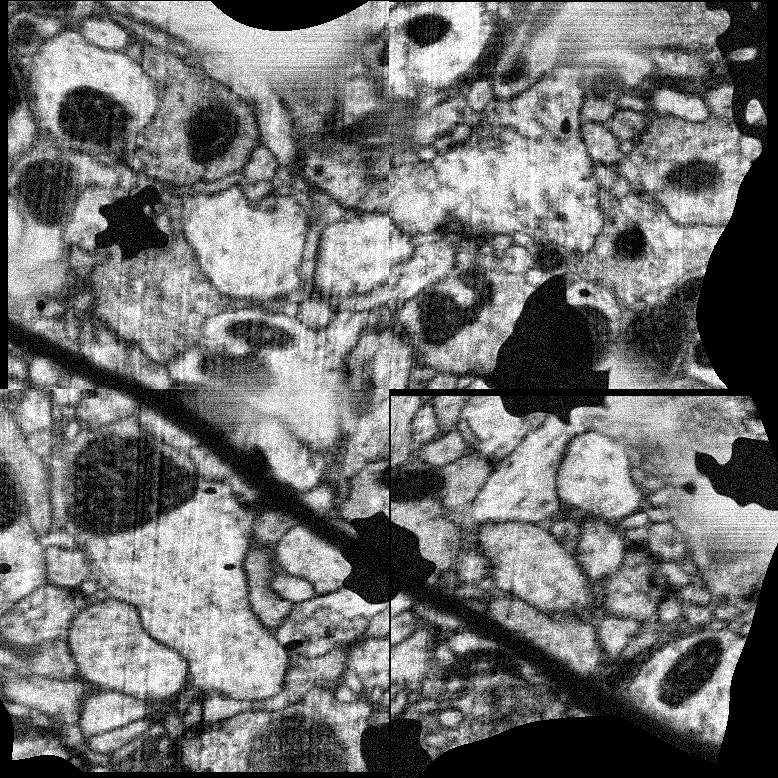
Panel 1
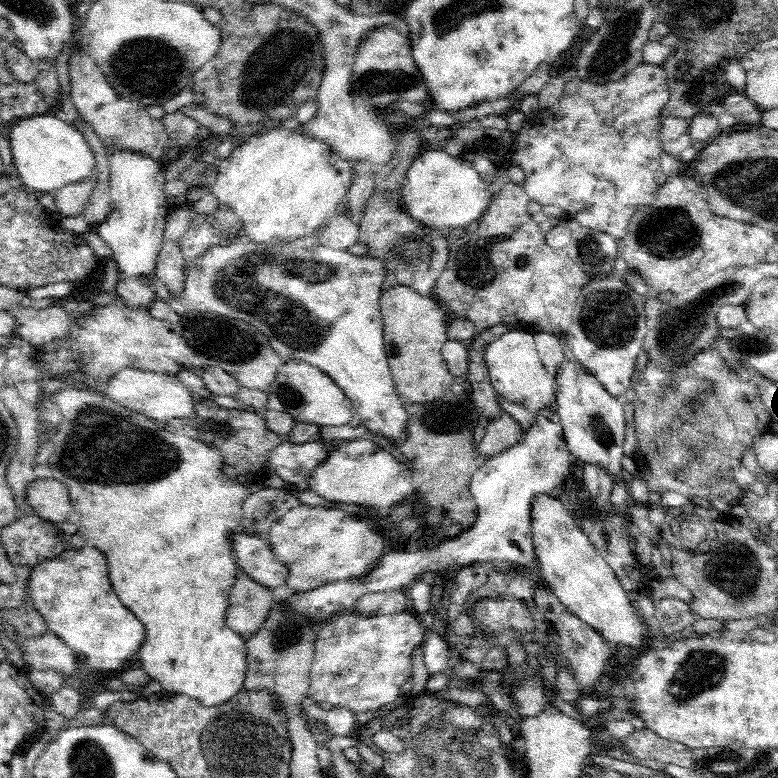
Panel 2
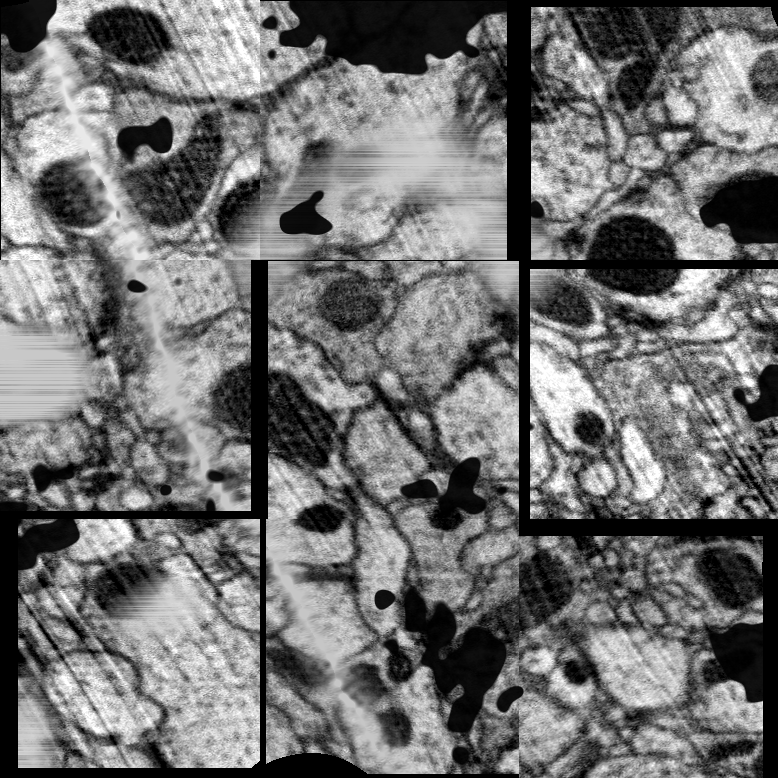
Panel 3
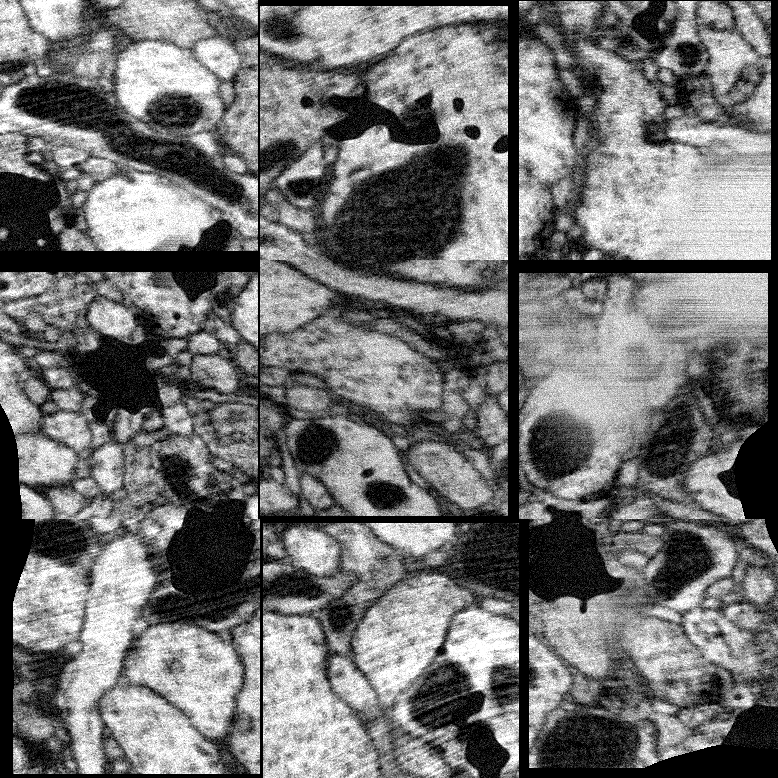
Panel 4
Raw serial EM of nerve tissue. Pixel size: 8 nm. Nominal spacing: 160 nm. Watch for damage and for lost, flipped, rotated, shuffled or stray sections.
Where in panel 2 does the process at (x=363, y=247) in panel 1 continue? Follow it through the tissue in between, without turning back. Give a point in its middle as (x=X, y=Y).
(x=438, y=189)

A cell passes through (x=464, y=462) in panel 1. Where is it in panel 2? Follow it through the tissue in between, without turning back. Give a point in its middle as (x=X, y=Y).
(x=501, y=431)

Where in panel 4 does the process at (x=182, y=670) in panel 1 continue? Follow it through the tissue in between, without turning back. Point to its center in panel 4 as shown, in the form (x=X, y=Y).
(x=192, y=667)

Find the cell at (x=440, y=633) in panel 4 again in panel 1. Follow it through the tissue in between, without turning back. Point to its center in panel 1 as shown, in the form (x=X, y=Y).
(x=334, y=557)

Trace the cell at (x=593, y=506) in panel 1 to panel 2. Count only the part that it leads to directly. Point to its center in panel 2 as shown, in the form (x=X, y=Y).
(x=594, y=423)

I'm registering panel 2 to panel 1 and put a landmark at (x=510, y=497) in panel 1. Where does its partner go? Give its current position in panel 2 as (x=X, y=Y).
(x=535, y=446)

